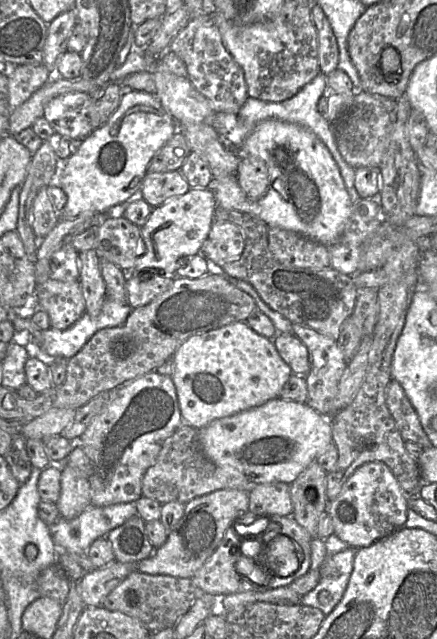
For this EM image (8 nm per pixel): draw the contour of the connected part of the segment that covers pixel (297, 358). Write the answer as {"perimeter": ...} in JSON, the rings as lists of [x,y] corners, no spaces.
{"perimeter":[[[277,333],[274,345],[282,359],[296,375],[306,376],[310,371],[309,353],[306,345],[293,333]]]}

